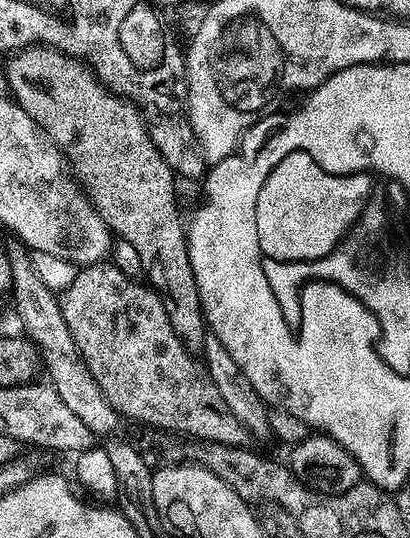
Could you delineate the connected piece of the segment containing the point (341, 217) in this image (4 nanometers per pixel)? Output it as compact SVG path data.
M305 151L287 154L258 193L255 225L261 256L288 263L328 255L359 219L373 182L369 172L326 171Z

